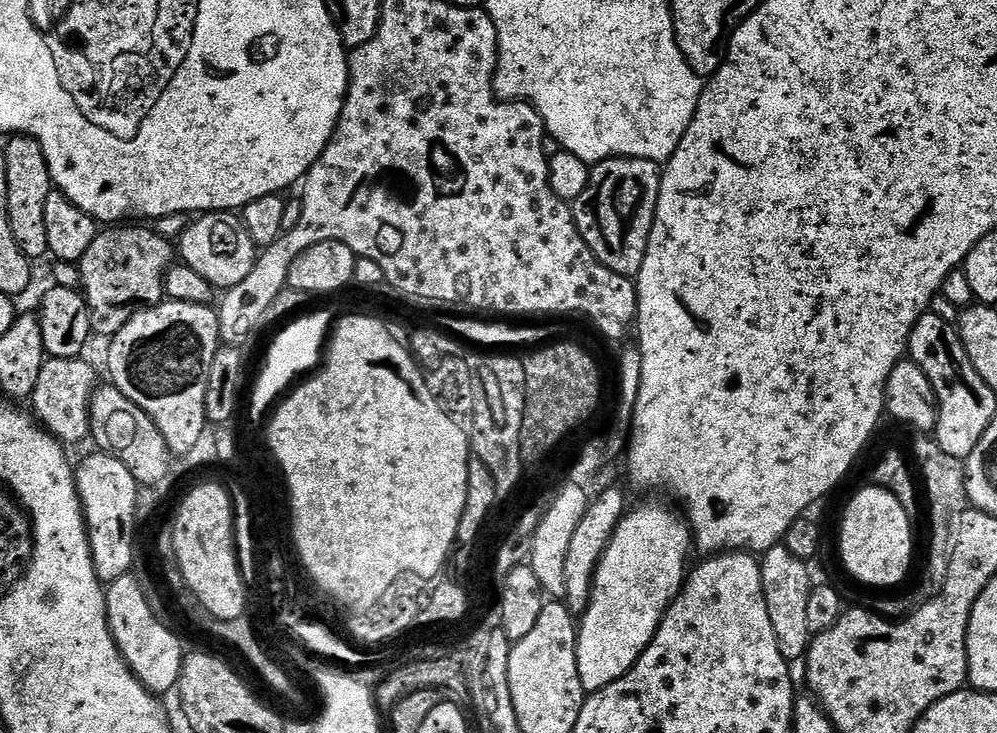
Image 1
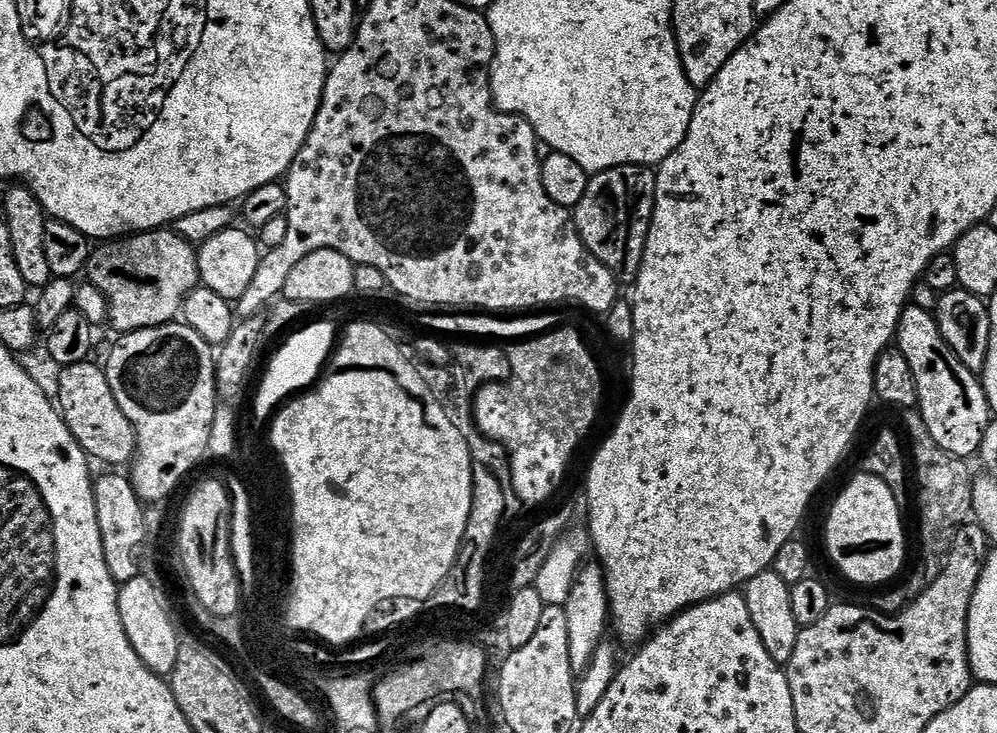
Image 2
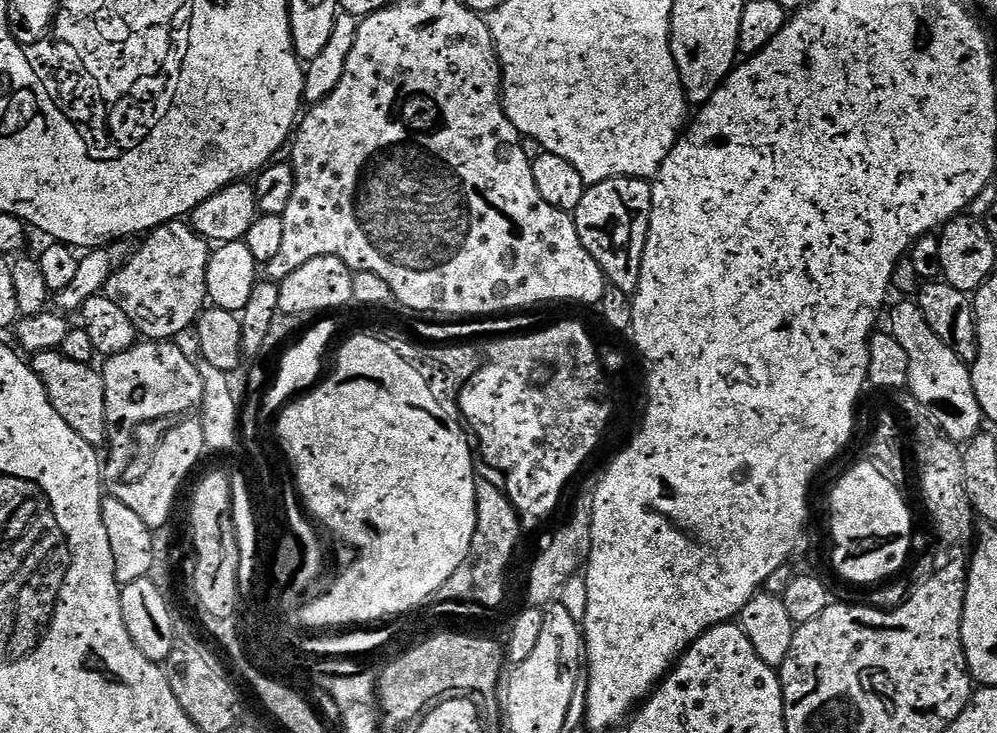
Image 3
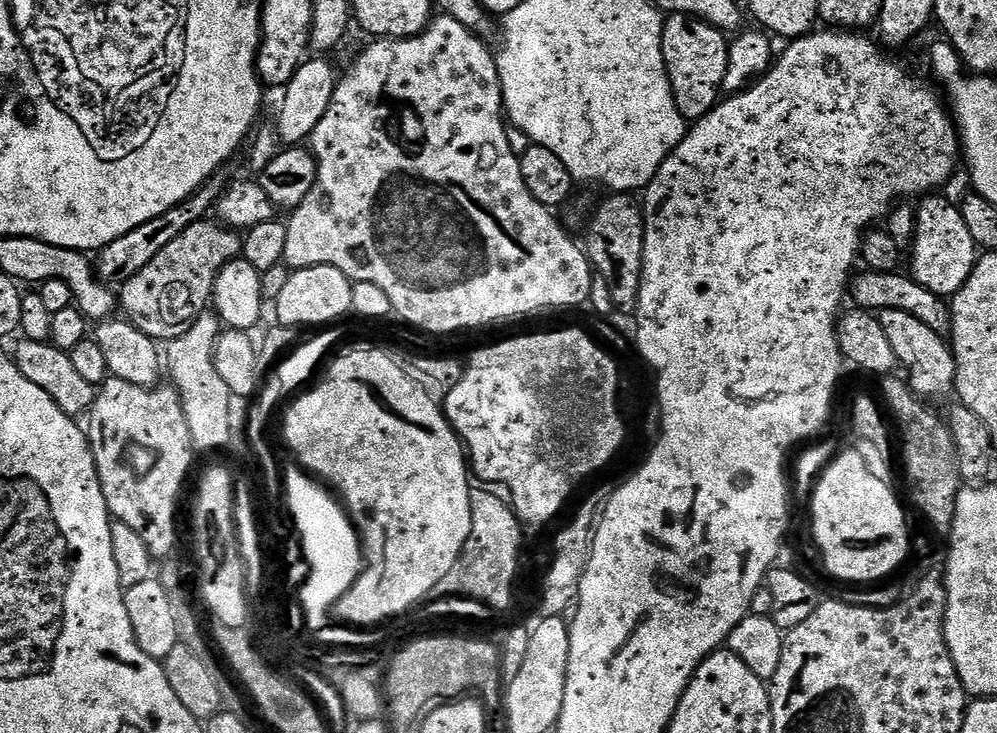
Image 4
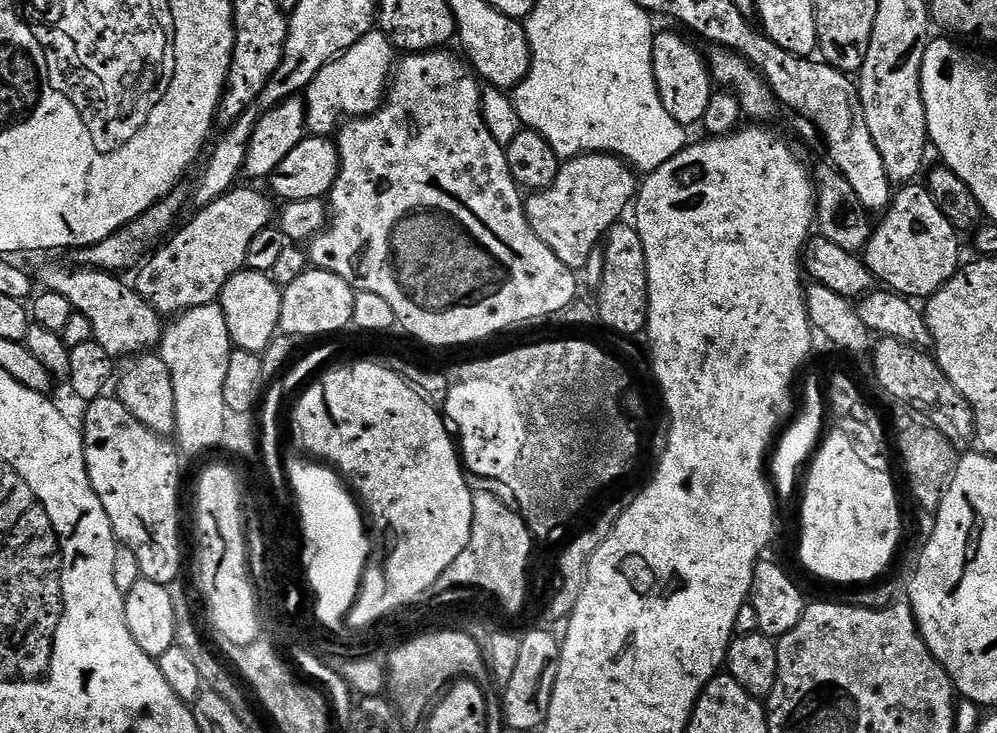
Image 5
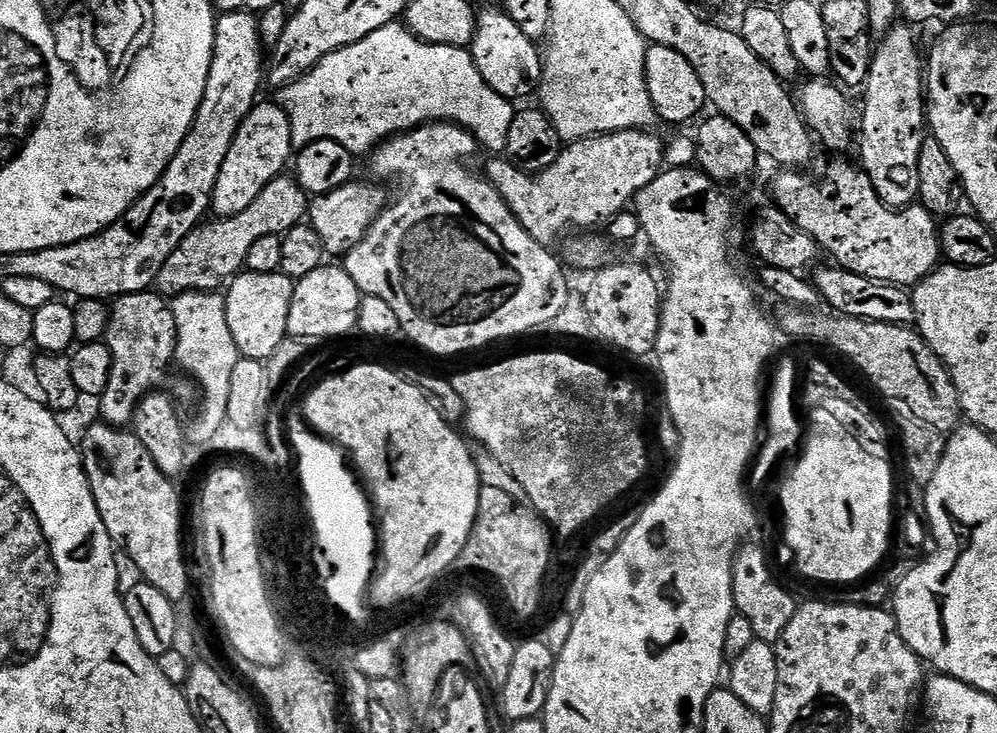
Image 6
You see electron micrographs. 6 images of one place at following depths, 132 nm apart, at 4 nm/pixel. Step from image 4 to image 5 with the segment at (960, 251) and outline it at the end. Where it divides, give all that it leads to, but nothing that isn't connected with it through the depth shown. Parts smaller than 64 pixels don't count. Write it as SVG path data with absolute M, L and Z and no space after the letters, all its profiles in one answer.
M920 182L905 183L901 187L888 217L875 225L872 240L866 247L868 269L881 281L887 280L887 287L909 298L927 298L936 293L946 282L955 278L962 267L960 261L960 236L953 217L942 207L932 189Z

